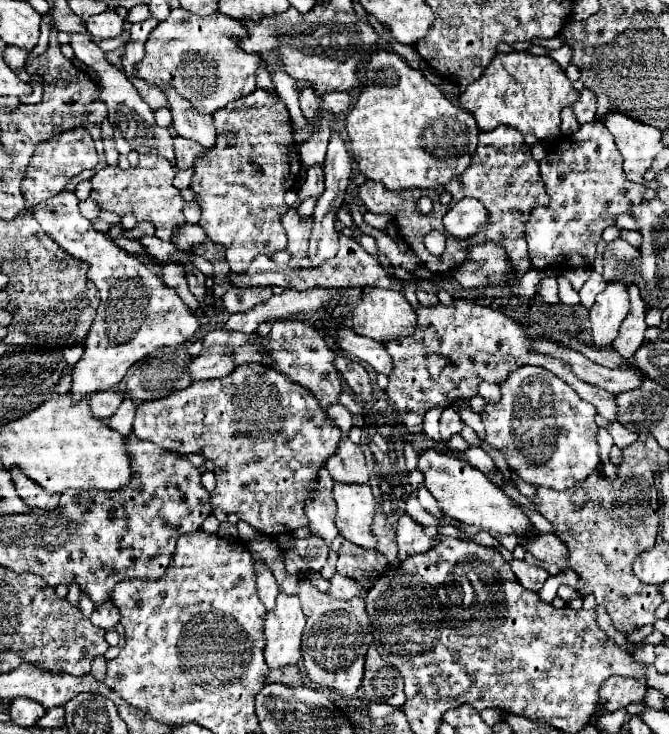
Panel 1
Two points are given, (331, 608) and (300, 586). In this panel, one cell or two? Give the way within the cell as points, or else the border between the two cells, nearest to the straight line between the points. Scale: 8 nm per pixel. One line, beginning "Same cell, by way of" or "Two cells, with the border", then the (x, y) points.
Same cell, by way of (313, 603)

